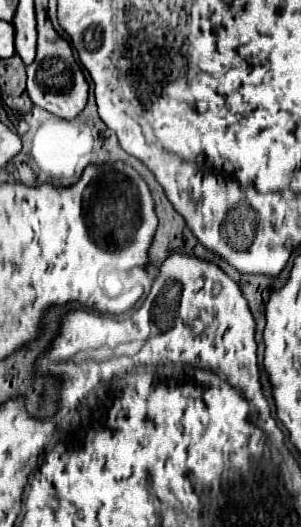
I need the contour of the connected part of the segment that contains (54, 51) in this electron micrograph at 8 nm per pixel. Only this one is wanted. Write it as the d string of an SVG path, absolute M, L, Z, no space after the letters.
M38 25L38 53L28 71L28 95L32 103L40 109L46 109L62 119L74 119L88 99L88 81L80 69L80 63L74 59L70 45L54 31L52 25Z

